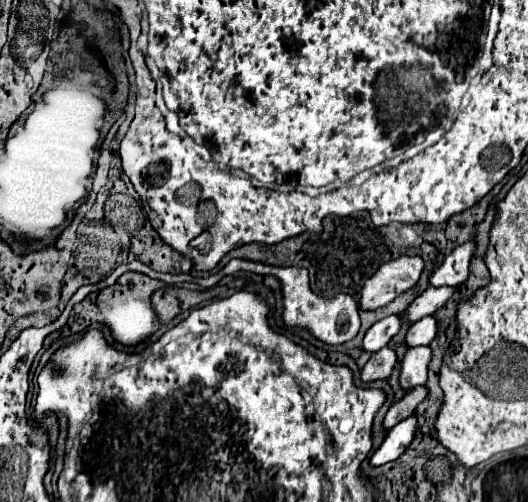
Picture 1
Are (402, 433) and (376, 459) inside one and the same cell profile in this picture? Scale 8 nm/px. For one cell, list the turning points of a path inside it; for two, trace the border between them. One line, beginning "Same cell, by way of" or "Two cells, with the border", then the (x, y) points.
Same cell, by way of (391, 447)

